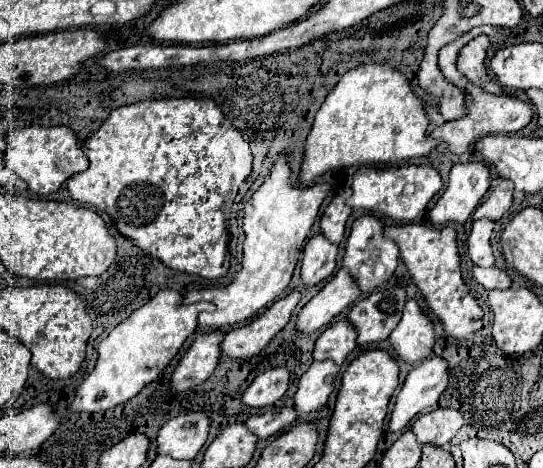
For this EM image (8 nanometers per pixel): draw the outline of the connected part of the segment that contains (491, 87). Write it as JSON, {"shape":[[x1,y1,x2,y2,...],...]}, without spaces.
{"shape":[[480,35,476,39,472,39,468,43,468,47,464,47,460,51,460,57,458,57,458,69,460,73,464,73,472,83,478,83,480,87,484,87,488,93,504,93,504,89,500,89,500,85,492,83,492,79,488,77,488,71,484,69,484,59,486,59,486,53,488,53,488,47,490,47,490,39,486,35]]}

